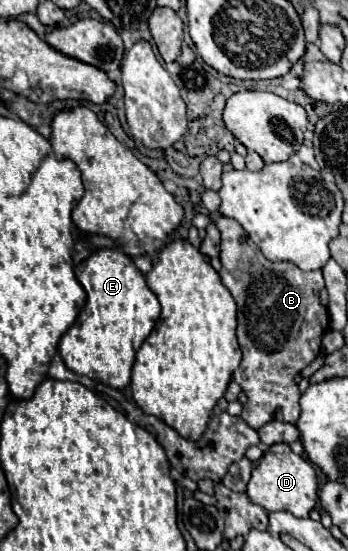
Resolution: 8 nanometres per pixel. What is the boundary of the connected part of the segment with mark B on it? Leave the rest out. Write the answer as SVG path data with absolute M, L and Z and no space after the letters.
M218 217L214 223L222 233L220 277L238 305L238 343L242 347L244 357L232 377L242 387L242 391L248 395L248 403L244 405L244 411L240 417L250 427L256 427L256 429L260 429L262 425L276 421L276 419L296 423L296 419L300 417L300 407L298 407L300 391L298 391L298 385L294 379L320 353L322 337L330 327L328 311L320 303L320 289L324 287L322 271L320 269L302 271L298 265L294 265L290 261L280 261L280 263L268 261L262 255L262 251L252 243L252 239L246 235L246 231L242 229L240 223L236 223L234 219L228 219L228 217Z

